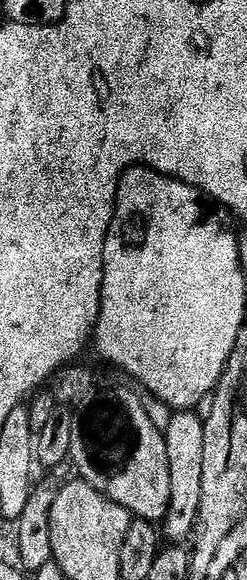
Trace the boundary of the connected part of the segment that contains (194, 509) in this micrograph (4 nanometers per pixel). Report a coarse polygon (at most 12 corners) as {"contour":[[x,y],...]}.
{"contour":[[204,419],[164,423],[170,500],[160,531],[195,534],[204,481]]}

